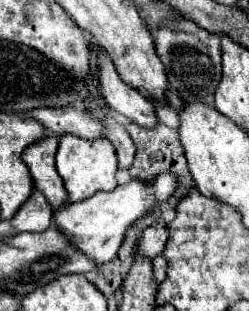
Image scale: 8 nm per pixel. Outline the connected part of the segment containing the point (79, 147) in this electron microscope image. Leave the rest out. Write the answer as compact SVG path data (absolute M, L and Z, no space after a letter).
M61 136L59 140L59 150L55 156L55 166L59 176L63 178L65 190L67 190L67 202L81 202L89 196L93 196L95 192L109 192L117 186L115 182L115 172L117 172L117 156L115 156L115 148L113 144L109 144L109 140L105 138L97 138L97 140L81 140L77 136Z

